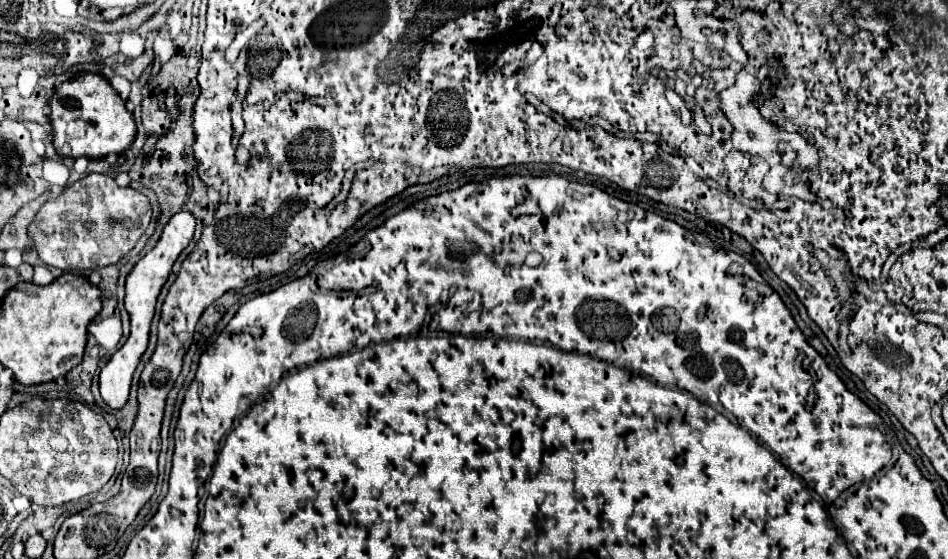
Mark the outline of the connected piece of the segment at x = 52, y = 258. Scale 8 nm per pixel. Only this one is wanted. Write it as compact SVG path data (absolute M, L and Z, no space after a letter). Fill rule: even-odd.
M88 174L86 178L64 188L64 192L56 200L46 202L40 208L40 212L36 214L34 222L30 224L28 234L34 242L34 248L38 250L40 260L46 262L48 266L60 268L64 272L96 270L102 266L116 264L122 256L126 256L136 246L136 242L144 234L144 230L148 228L150 220L152 220L152 206L142 192L138 192L130 186L122 188L116 184L114 178L110 178L106 174Z

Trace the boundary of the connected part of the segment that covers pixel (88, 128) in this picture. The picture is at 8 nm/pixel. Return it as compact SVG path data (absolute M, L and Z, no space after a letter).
M80 74L74 80L56 86L56 96L50 104L50 122L54 126L54 148L62 156L104 158L112 152L120 154L130 148L136 138L136 122L128 112L126 102L100 74Z

